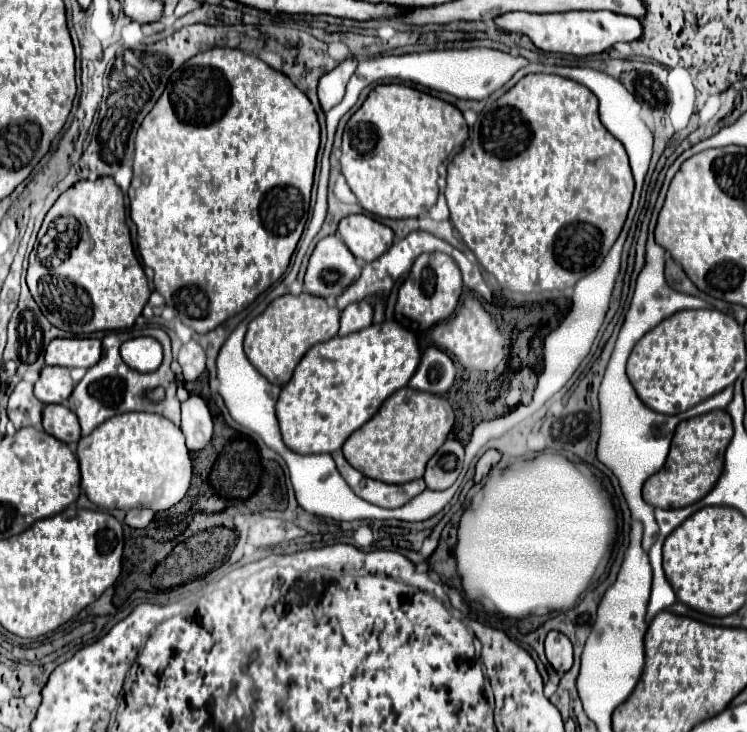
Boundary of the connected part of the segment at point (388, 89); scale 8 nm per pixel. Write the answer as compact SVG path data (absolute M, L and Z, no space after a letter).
M378 84L350 116L342 136L342 174L362 208L382 218L416 218L438 198L438 166L468 138L462 112L404 84Z

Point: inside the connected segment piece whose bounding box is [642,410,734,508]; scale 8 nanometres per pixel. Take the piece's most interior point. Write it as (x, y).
(693, 466)

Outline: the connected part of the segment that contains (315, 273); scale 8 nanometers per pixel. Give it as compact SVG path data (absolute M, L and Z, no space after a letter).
M336 236L322 238L310 260L304 276L304 290L322 298L336 298L360 276L360 266L356 258Z

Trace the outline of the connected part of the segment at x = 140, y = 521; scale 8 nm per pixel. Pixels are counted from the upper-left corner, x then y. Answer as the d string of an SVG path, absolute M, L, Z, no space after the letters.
M130 510L130 512L126 512L124 522L130 528L144 528L152 520L152 516L154 516L152 510Z

